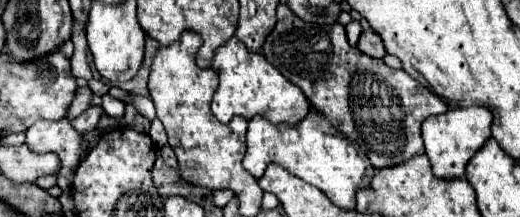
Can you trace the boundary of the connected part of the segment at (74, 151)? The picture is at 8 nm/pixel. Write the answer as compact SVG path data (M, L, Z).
M68 118L64 120L40 120L26 130L26 144L34 152L56 152L62 162L62 190L70 188L72 172L82 156L82 134L74 132Z

